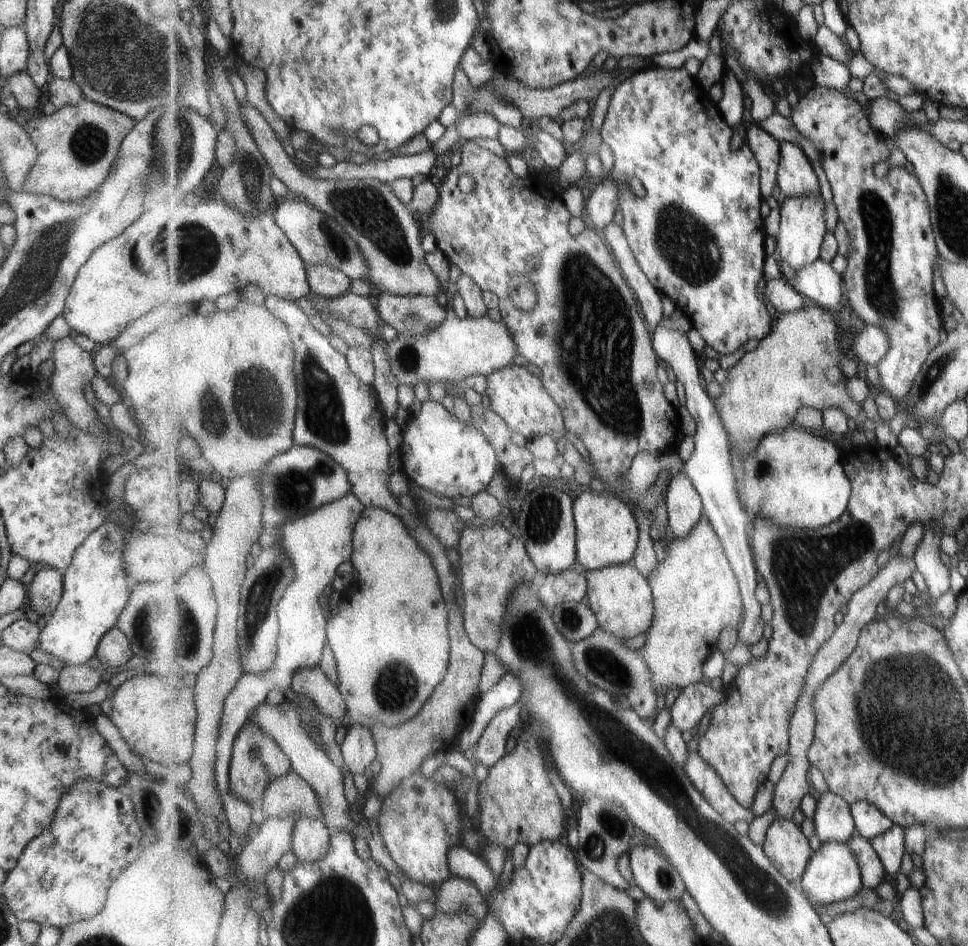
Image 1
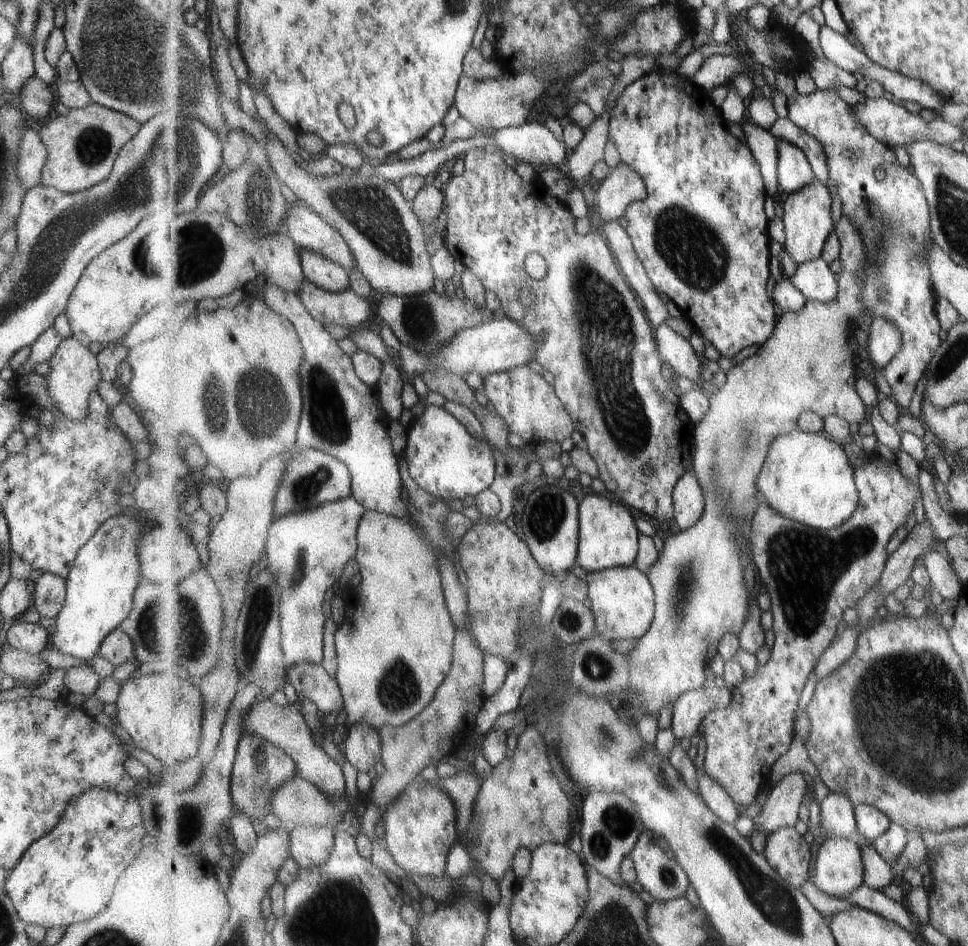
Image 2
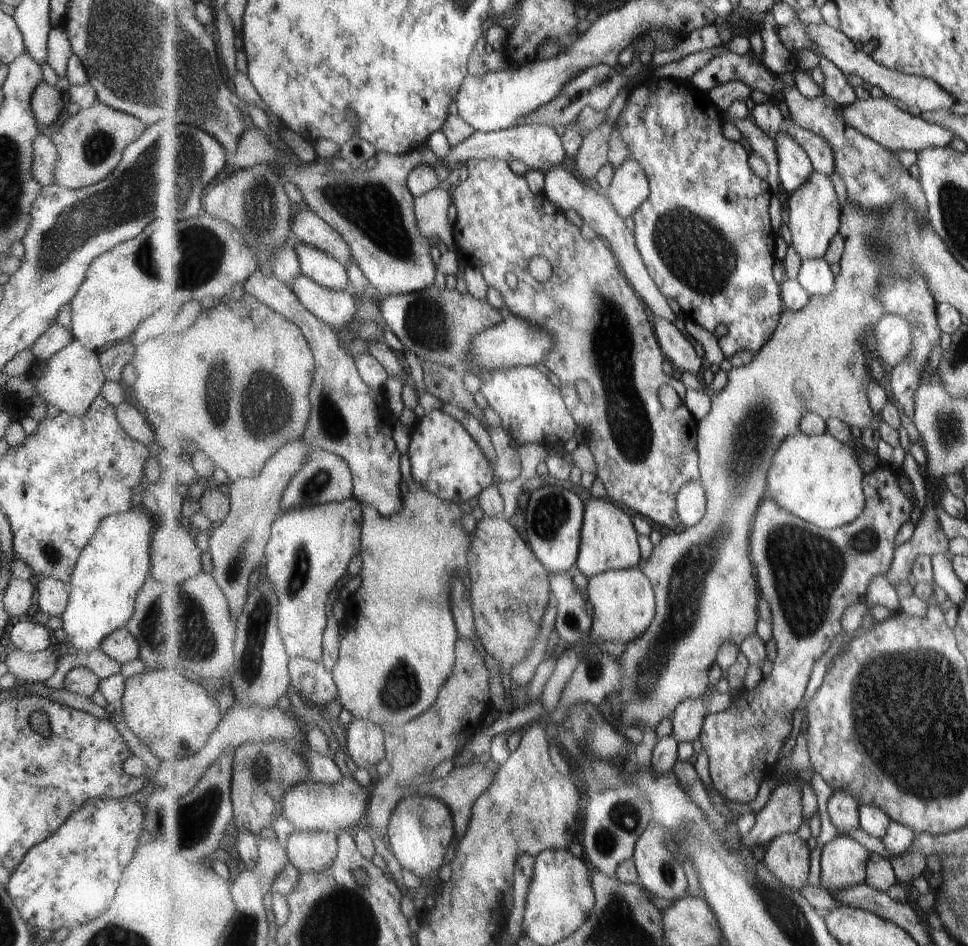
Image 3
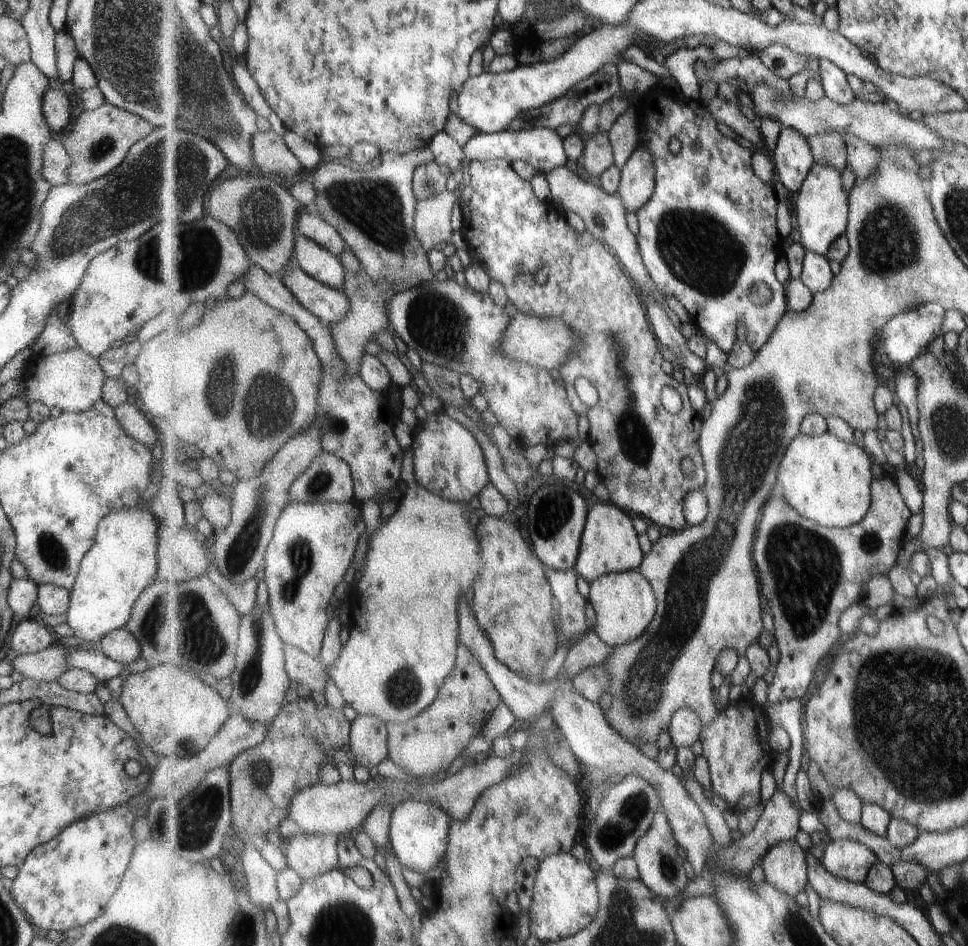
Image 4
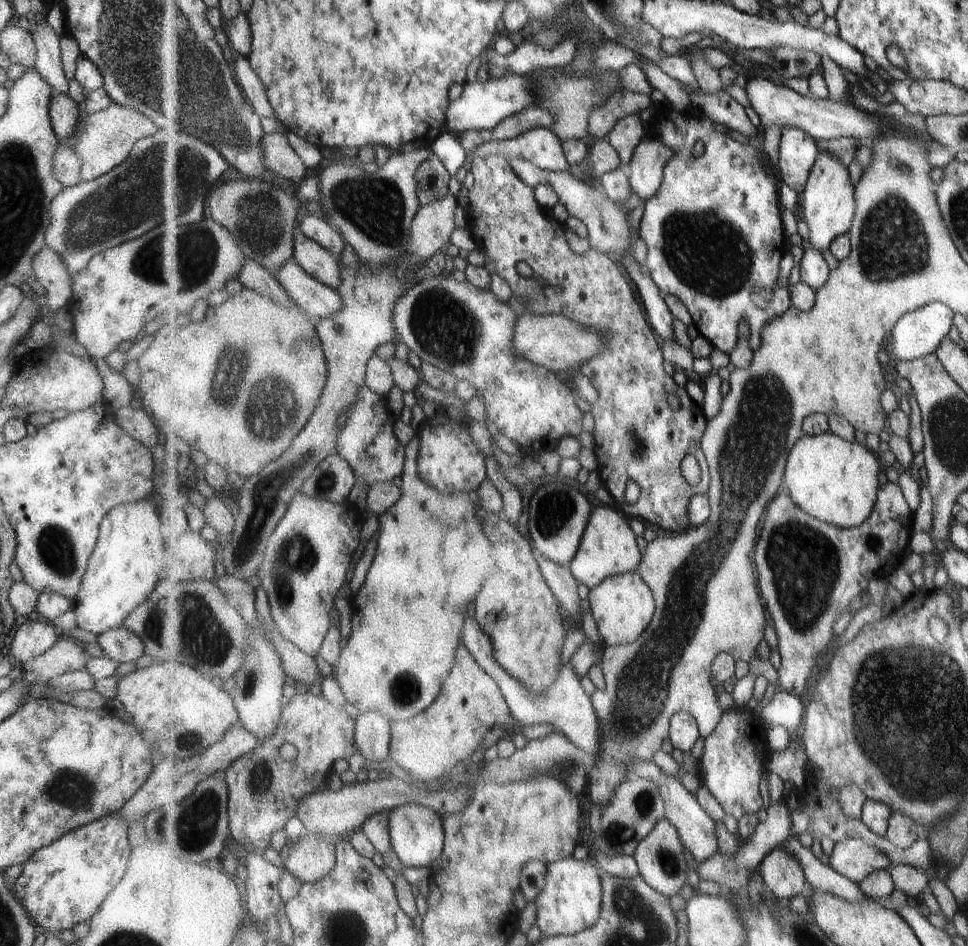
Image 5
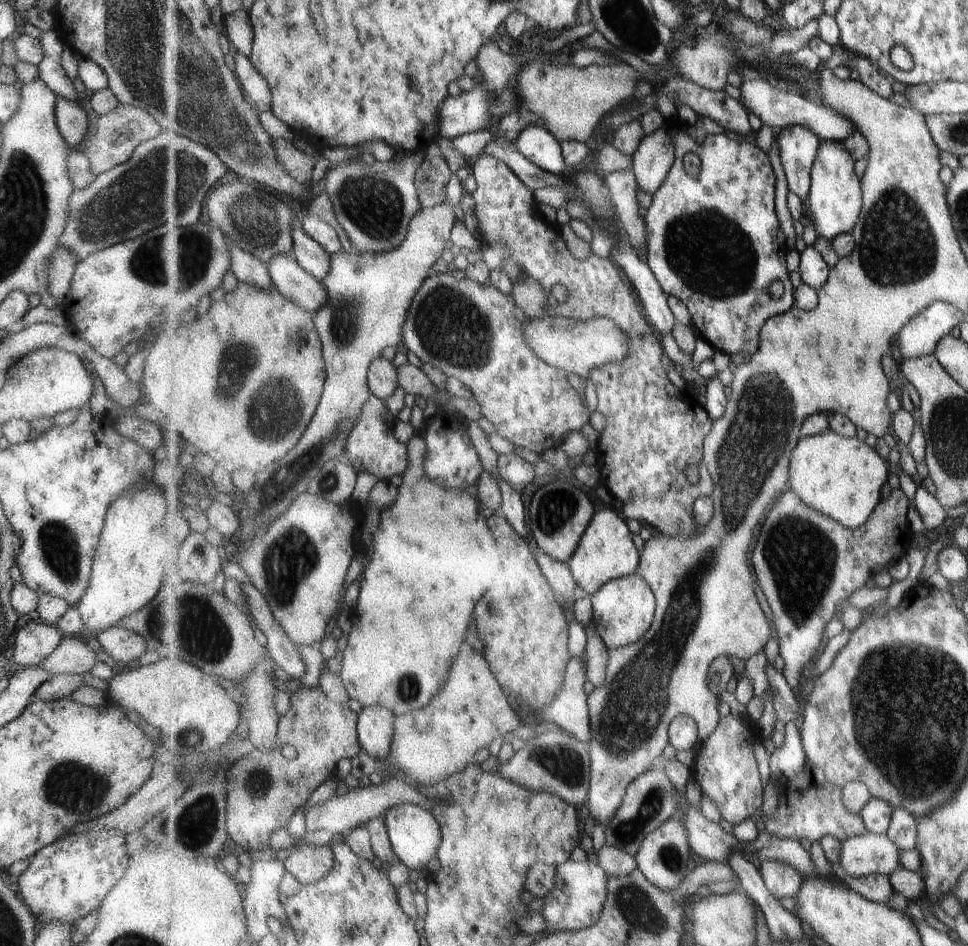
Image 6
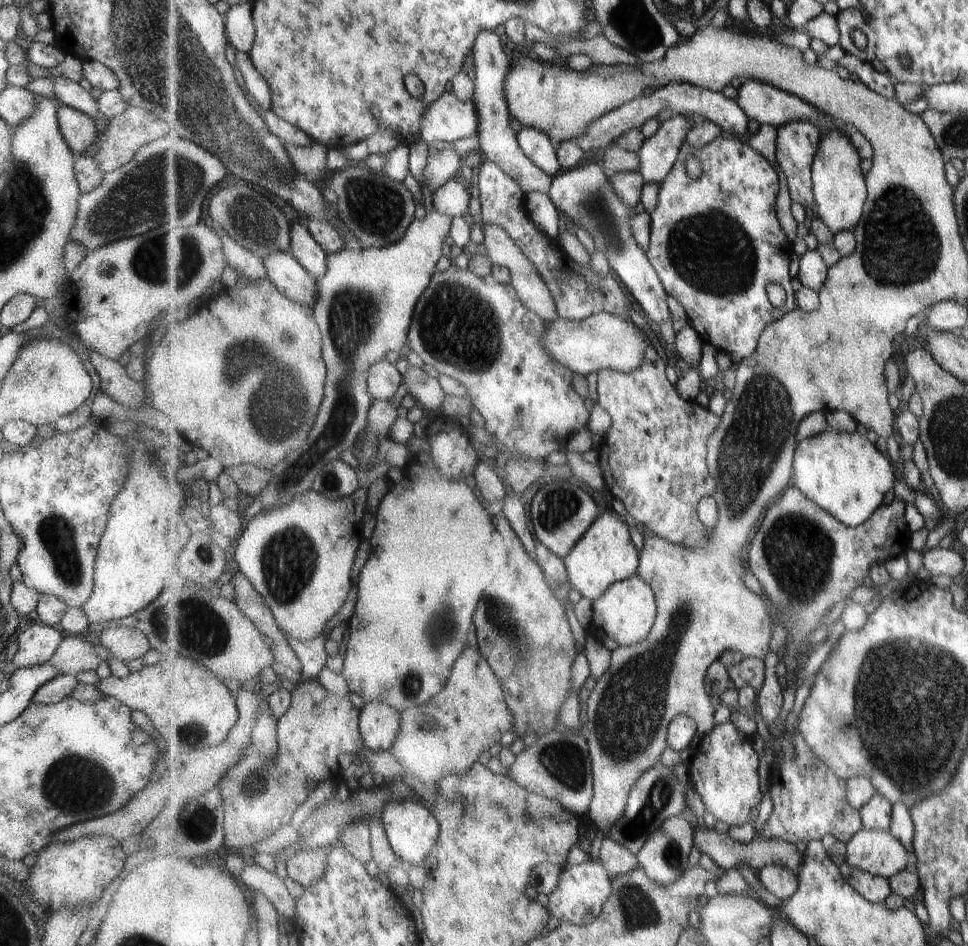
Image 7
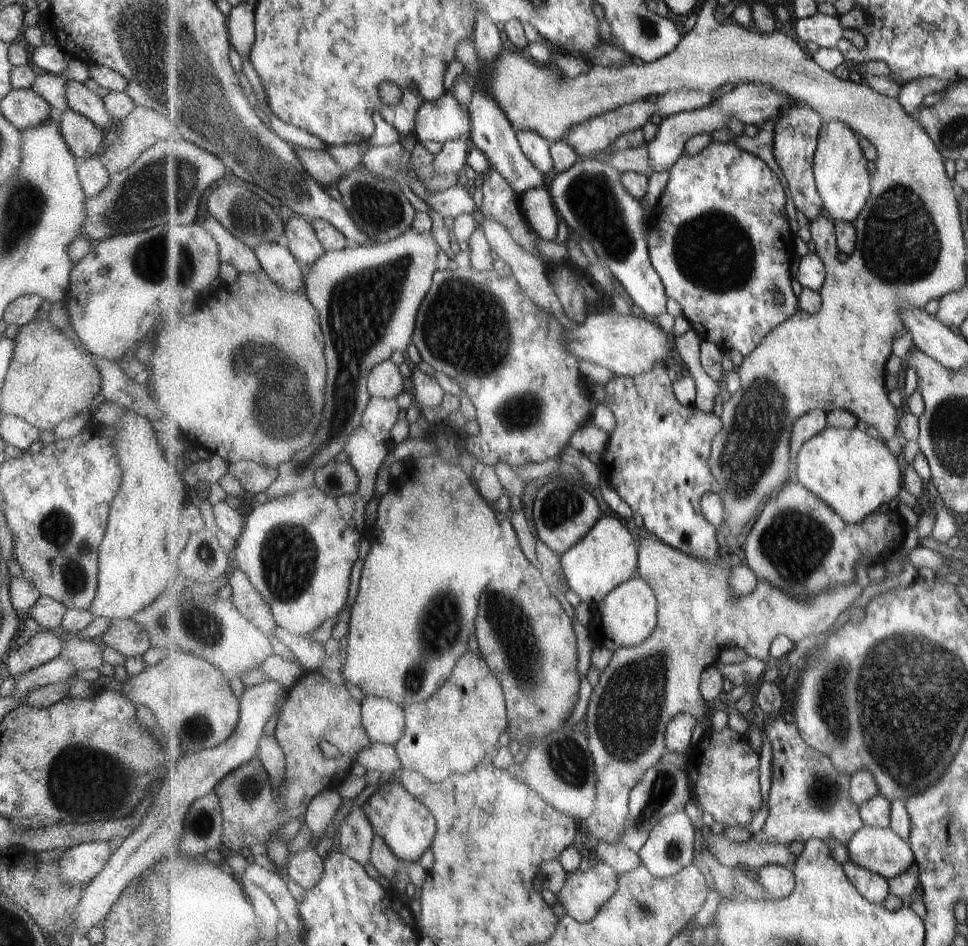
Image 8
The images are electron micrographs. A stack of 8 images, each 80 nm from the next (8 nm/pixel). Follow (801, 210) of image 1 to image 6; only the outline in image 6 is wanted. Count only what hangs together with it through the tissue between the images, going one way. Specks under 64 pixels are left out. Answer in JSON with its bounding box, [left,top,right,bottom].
[809,141,864,240]

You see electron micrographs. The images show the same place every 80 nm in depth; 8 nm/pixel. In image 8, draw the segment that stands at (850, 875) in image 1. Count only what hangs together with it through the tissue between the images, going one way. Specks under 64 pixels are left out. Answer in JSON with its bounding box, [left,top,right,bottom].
[847,825,916,880]

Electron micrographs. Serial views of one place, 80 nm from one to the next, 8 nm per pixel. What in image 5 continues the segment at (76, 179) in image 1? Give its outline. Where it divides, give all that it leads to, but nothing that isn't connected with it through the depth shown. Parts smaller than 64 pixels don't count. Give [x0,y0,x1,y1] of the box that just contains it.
[71,102,157,180]

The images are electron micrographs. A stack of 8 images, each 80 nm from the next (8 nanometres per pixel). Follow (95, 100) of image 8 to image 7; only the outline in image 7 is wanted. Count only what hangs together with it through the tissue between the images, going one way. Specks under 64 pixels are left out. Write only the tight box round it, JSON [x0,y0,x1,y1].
[49,76,101,120]

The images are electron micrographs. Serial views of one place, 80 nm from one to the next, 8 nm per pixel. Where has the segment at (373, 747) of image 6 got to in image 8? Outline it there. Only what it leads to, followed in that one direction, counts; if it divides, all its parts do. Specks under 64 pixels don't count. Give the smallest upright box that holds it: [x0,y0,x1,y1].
[362,695,407,744]

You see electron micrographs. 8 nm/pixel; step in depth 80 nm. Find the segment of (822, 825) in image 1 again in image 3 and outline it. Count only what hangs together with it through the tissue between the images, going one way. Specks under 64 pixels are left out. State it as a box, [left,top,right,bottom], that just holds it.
[827,792,860,837]

